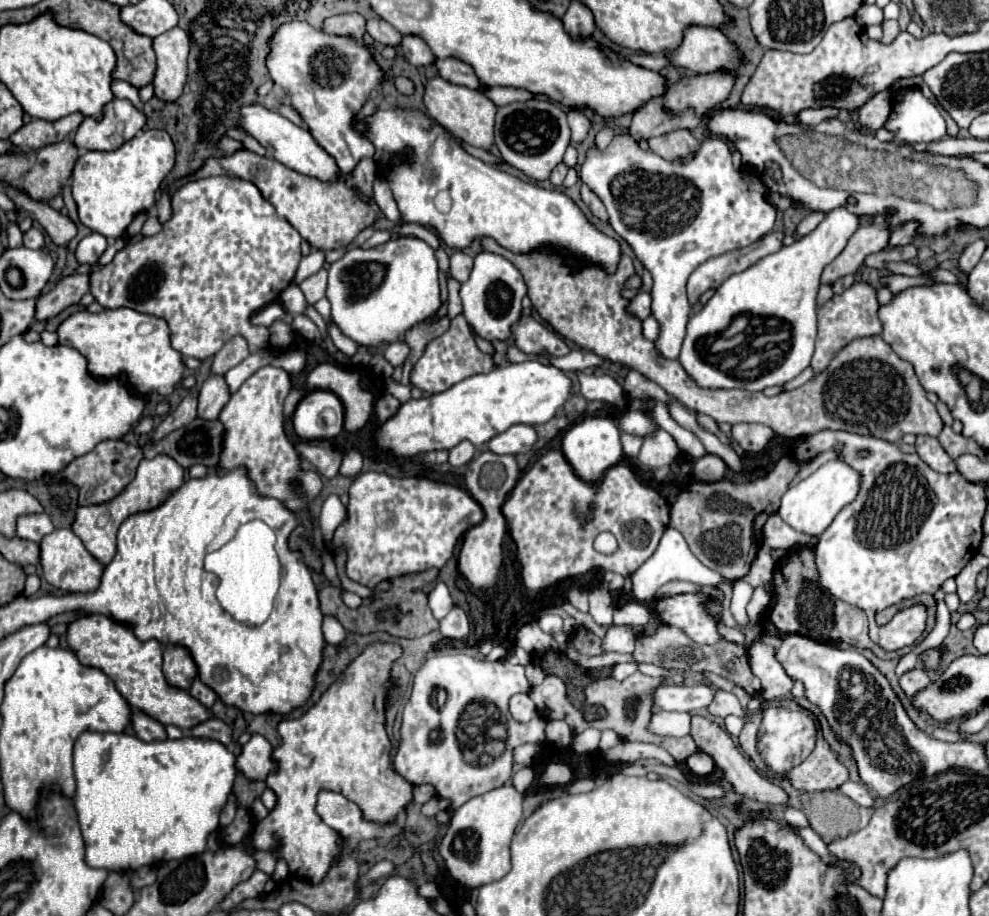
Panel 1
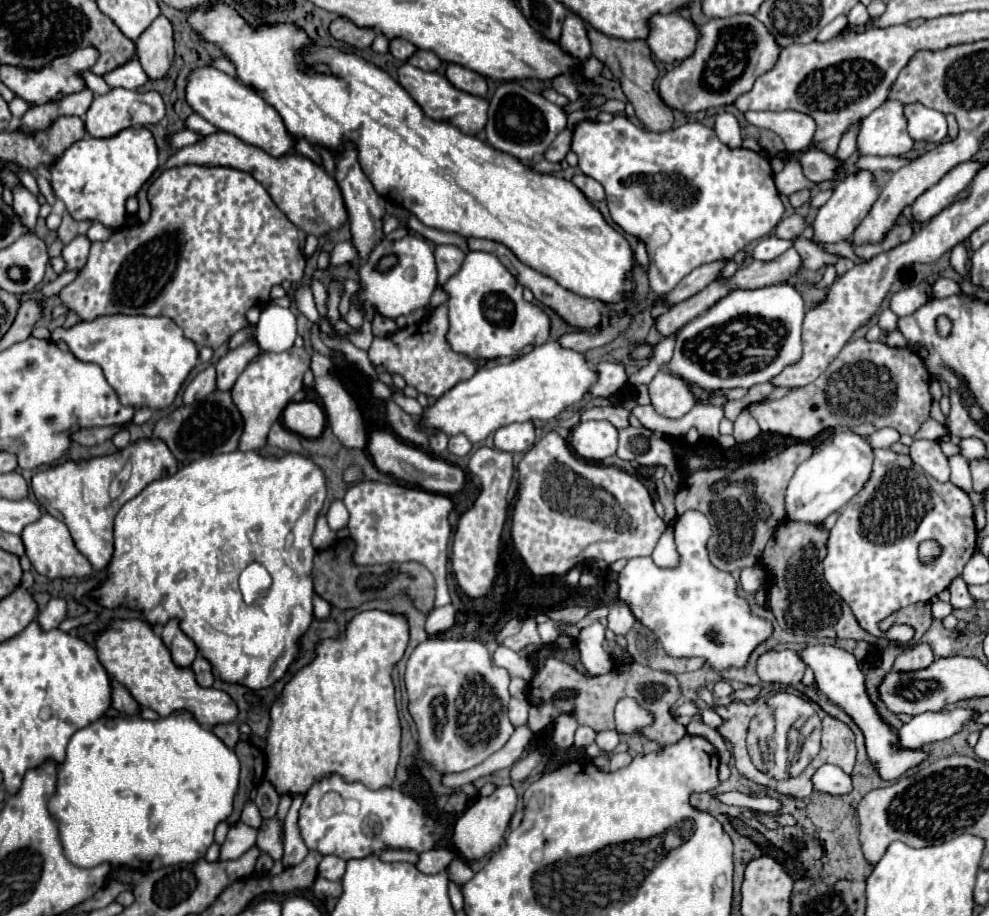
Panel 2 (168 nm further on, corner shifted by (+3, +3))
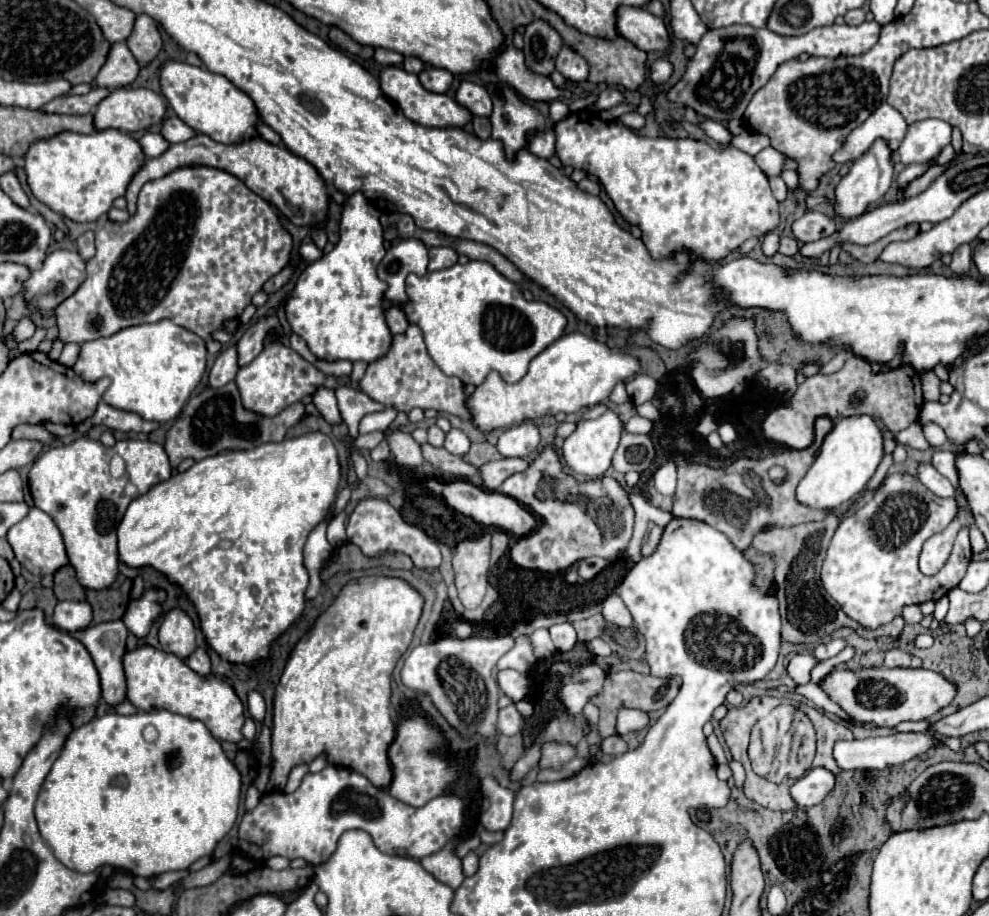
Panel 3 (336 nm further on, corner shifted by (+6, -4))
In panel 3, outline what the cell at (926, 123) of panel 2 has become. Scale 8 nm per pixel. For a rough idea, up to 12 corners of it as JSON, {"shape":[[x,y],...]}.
{"shape":[[943,120],[909,126],[901,162],[923,164],[951,142]]}

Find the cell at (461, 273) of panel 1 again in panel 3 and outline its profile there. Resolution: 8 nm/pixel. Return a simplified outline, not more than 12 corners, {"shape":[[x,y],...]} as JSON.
{"shape":[[449,246],[429,248],[429,270],[457,264],[457,252]]}

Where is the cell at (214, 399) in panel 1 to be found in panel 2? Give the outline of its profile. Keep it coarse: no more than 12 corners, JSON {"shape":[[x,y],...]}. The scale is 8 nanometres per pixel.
{"shape":[[254,341],[228,351],[216,363],[216,389],[230,391],[250,359]]}

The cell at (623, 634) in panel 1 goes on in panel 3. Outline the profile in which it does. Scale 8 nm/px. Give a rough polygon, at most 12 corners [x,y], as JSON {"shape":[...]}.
{"shape":[[619,594],[603,602],[603,616],[615,626],[629,628],[631,612]]}

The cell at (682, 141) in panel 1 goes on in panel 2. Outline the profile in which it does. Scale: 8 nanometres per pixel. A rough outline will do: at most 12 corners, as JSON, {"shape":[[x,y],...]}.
{"shape":[[588,27],[592,55],[620,79],[644,129],[666,133],[672,109],[654,89],[646,41]]}

